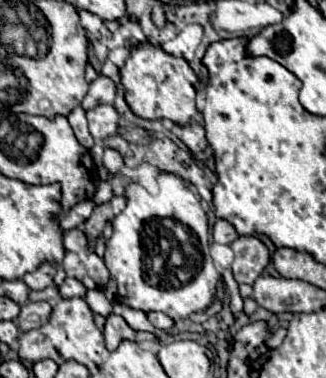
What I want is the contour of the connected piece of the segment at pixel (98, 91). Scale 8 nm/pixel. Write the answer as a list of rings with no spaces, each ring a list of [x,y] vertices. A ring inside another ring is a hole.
[[[99,75],[95,81],[89,83],[89,91],[87,95],[83,97],[81,101],[81,107],[85,111],[101,105],[101,103],[113,103],[113,97],[115,97],[115,85],[109,77],[103,77]]]

